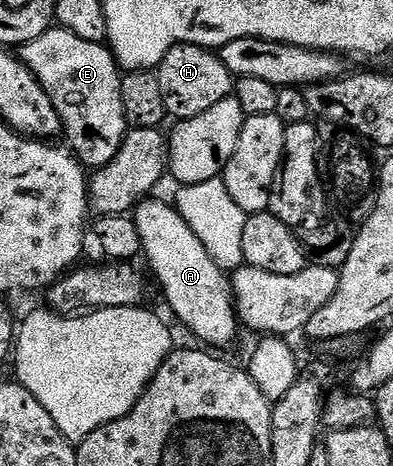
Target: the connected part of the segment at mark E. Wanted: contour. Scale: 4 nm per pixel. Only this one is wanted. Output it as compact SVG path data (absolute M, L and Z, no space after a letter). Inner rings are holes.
M53 27L38 35L38 39L19 46L18 56L42 83L46 95L50 95L50 103L54 103L54 111L58 111L60 122L64 124L63 136L68 137L67 144L76 160L92 171L106 167L106 163L118 155L118 147L122 147L124 136L129 131L122 111L122 70L116 64L116 56L112 54L111 48L98 41L78 39L78 35L70 31Z

